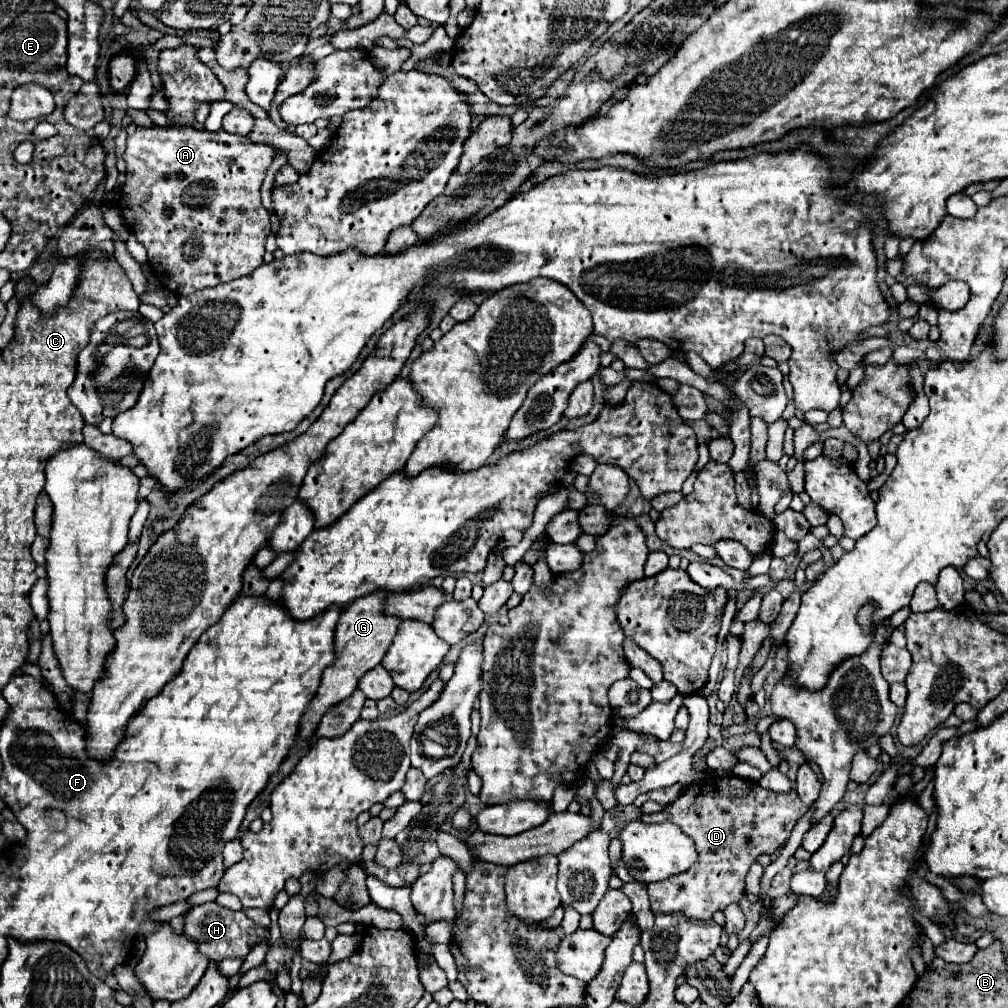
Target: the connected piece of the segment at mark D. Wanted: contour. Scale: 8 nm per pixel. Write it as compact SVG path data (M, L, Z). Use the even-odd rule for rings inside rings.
M742 781L740 793L738 793L738 785L736 785L736 797L720 795L714 787L706 789L706 785L696 783L696 785L686 787L684 793L674 803L670 803L662 813L642 815L644 823L670 821L670 823L678 825L688 837L694 839L696 851L700 855L700 861L694 867L690 867L686 873L680 873L666 881L656 881L656 883L648 885L652 913L682 913L690 919L706 921L706 919L712 919L714 911L724 911L730 903L738 903L744 897L744 877L746 877L750 865L762 853L768 853L768 855L776 853L788 841L796 821L806 811L808 811L808 807L798 799L794 789L790 789L788 793L776 793L770 789L762 789L754 781Z

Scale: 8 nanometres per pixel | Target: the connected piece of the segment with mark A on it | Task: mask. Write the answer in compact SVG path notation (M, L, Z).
M172 125L172 127L138 127L134 135L128 137L128 147L124 153L124 161L128 165L126 169L126 183L122 185L120 191L120 209L122 209L122 217L128 225L130 231L134 231L136 239L146 247L148 251L148 263L154 269L154 273L158 275L160 283L172 291L174 295L190 295L198 289L204 287L212 287L212 285L220 285L220 283L228 283L234 281L238 277L244 277L248 273L252 273L258 265L262 265L262 257L264 257L264 241L270 233L270 217L268 211L264 209L262 201L260 201L260 187L264 181L264 175L268 171L268 167L272 165L274 159L274 151L270 149L270 145L264 143L254 143L248 137L242 135L232 135L224 129L210 133L206 129L198 129L194 125Z

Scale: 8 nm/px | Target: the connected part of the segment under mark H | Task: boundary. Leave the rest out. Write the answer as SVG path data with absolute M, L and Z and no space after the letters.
M202 903L184 913L184 931L190 941L198 943L198 951L208 957L208 961L222 961L226 957L244 959L250 949L262 941L270 941L270 929L256 925L252 919L244 915L244 911L230 911L218 903Z

